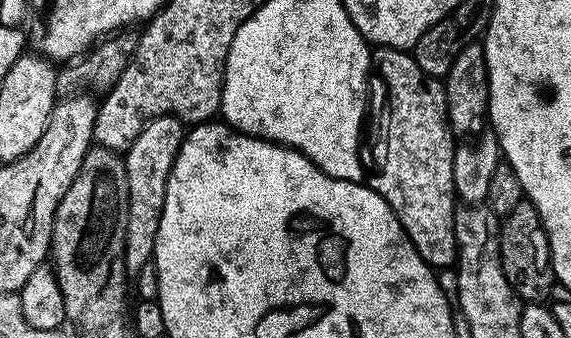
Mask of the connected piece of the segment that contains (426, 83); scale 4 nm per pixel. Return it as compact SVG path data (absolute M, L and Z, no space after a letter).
M377 47L375 71L389 86L389 132L385 135L385 160L381 172L371 180L372 186L391 205L395 217L403 225L419 257L434 269L449 269L457 262L457 238L453 228L455 192L453 190L453 153L455 136L449 128L449 103L441 79L431 77L419 69L408 50L400 47Z

